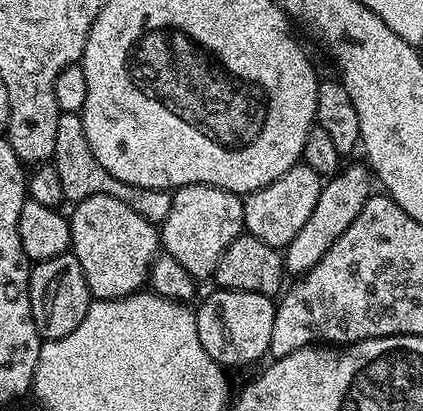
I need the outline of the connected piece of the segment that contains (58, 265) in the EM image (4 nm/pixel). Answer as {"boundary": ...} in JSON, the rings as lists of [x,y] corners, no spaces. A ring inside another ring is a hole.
{"boundary":[[[73,252],[55,255],[55,259],[36,262],[29,271],[29,298],[31,299],[31,315],[42,341],[63,339],[83,323],[83,315],[87,315],[91,294],[87,287],[87,279],[83,279],[83,267],[79,267],[79,259]]]}

